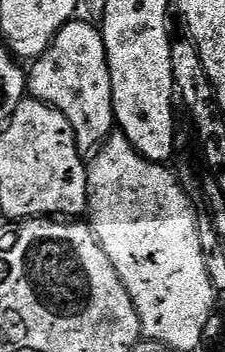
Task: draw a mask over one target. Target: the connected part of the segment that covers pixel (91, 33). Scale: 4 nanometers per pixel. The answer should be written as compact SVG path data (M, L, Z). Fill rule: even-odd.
M74 18L65 24L39 59L27 72L27 92L32 99L49 104L69 119L82 160L97 157L101 145L114 135L111 70L107 66L105 43L96 23Z

